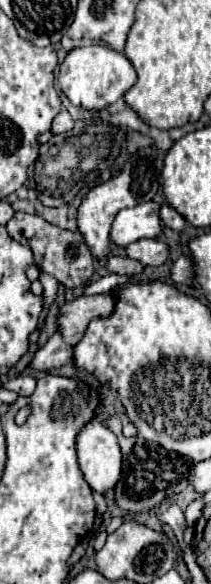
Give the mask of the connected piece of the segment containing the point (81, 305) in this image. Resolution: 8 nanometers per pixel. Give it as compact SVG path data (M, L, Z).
M115 293L81 295L75 301L65 303L59 313L59 329L63 339L75 347L77 341L81 341L81 337L87 333L87 325L97 317L109 317L115 309L115 303Z

